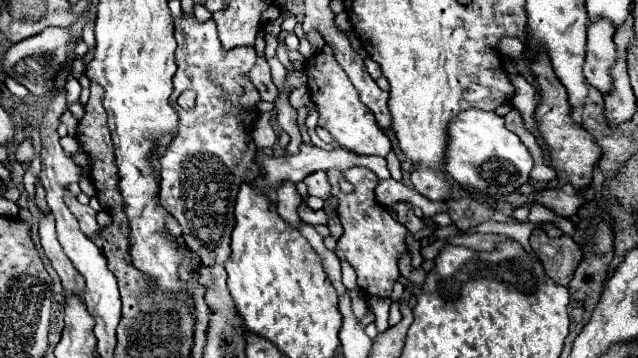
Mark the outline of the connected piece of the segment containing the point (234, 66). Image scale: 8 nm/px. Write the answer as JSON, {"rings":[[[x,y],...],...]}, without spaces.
{"rings":[[[180,16],[176,20],[176,42],[178,72],[174,76],[174,94],[170,96],[170,104],[174,106],[176,98],[188,88],[192,88],[198,98],[192,110],[176,108],[180,116],[178,134],[160,158],[160,202],[180,222],[182,240],[194,254],[200,256],[202,266],[212,266],[214,262],[224,264],[230,258],[230,234],[234,230],[234,204],[238,188],[242,182],[246,182],[246,178],[250,178],[250,170],[256,170],[256,164],[252,164],[256,154],[252,130],[258,120],[256,102],[260,100],[260,94],[248,78],[248,72],[254,68],[258,56],[252,46],[224,50],[222,42],[218,40],[216,24],[212,20],[200,24],[194,20],[194,16]]]}

